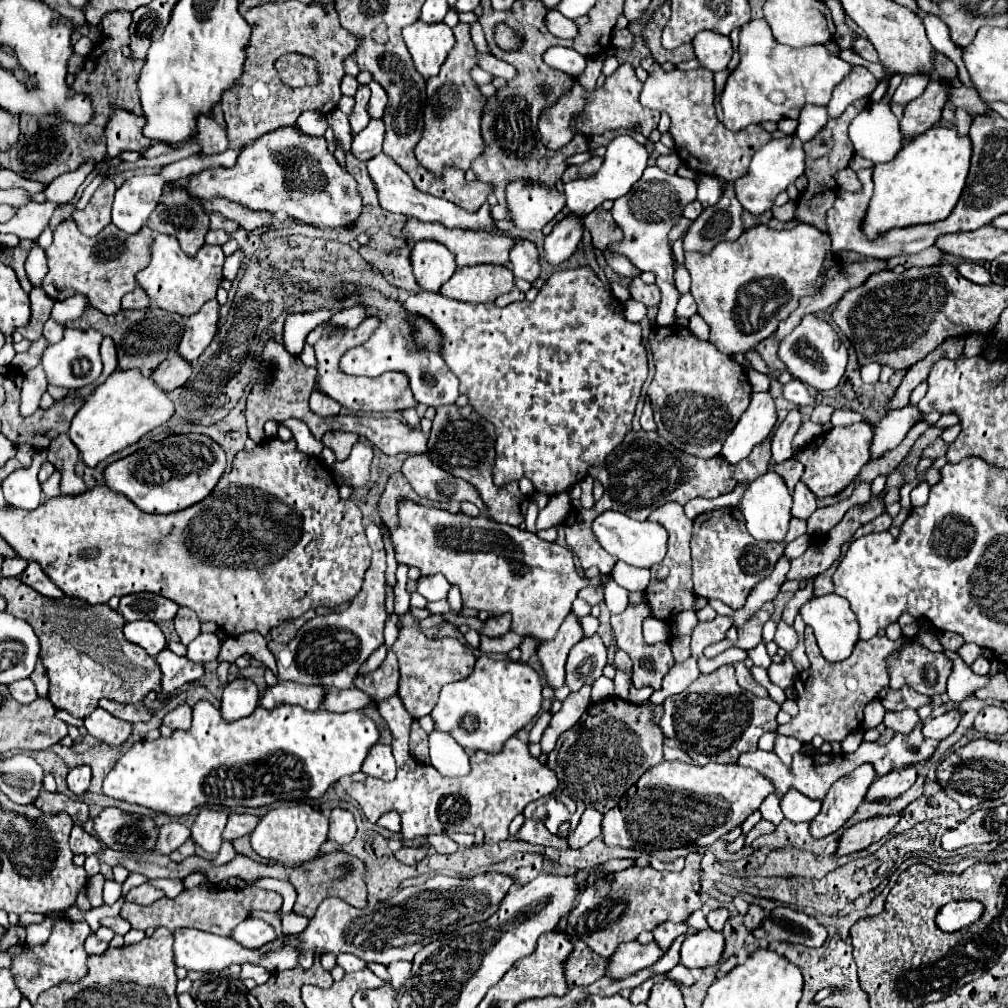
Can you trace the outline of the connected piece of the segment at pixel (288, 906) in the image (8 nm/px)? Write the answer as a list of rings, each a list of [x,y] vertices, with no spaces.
[[[264,878],[264,880],[258,880],[254,886],[258,886],[258,888],[266,888],[266,890],[274,890],[274,892],[280,892],[283,897],[283,904],[281,907],[282,912],[288,914],[293,910],[296,901],[296,890],[294,890],[288,882],[280,882],[280,880]]]

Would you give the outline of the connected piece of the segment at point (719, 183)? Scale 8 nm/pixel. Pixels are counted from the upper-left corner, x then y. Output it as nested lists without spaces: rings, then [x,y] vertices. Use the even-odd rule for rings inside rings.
[[[700,174],[700,180],[698,180],[698,202],[702,204],[702,208],[718,204],[722,192],[724,192],[724,180],[720,180],[718,176]]]

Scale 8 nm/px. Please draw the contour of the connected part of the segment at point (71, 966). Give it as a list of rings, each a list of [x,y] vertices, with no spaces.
[[[86,920],[80,922],[54,922],[50,938],[40,946],[24,946],[26,952],[22,956],[14,956],[10,972],[14,976],[14,982],[18,984],[18,990],[22,996],[26,996],[32,1004],[36,1002],[36,996],[46,992],[52,986],[58,986],[62,982],[78,982],[88,972],[88,954],[84,950],[84,940],[90,932],[90,926]]]

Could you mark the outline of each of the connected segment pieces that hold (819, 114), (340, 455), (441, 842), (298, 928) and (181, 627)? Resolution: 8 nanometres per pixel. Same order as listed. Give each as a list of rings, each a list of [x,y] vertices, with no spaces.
[[[804,106],[800,116],[798,116],[798,128],[796,128],[796,136],[802,142],[808,142],[812,136],[816,136],[824,124],[828,122],[826,116],[826,108],[820,106]]]
[[[326,432],[322,436],[322,444],[332,448],[332,452],[336,454],[336,460],[342,462],[346,460],[346,456],[350,454],[350,448],[358,442],[358,436],[352,432]]]
[[[432,834],[428,836],[428,842],[432,844],[432,848],[438,852],[438,854],[452,854],[458,850],[458,844],[454,840],[450,840],[448,836],[440,836],[440,834]]]
[[[293,911],[288,916],[284,916],[284,914],[280,914],[280,916],[282,916],[284,934],[288,934],[288,936],[298,936],[298,932],[304,932],[306,924],[309,923],[305,916],[296,916]]]
[[[180,608],[174,618],[174,628],[180,636],[180,642],[188,646],[200,634],[200,620],[190,608]]]

